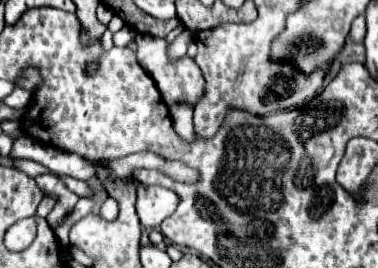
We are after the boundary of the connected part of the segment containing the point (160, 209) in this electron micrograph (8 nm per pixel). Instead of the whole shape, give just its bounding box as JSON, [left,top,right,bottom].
[137,186,179,228]

